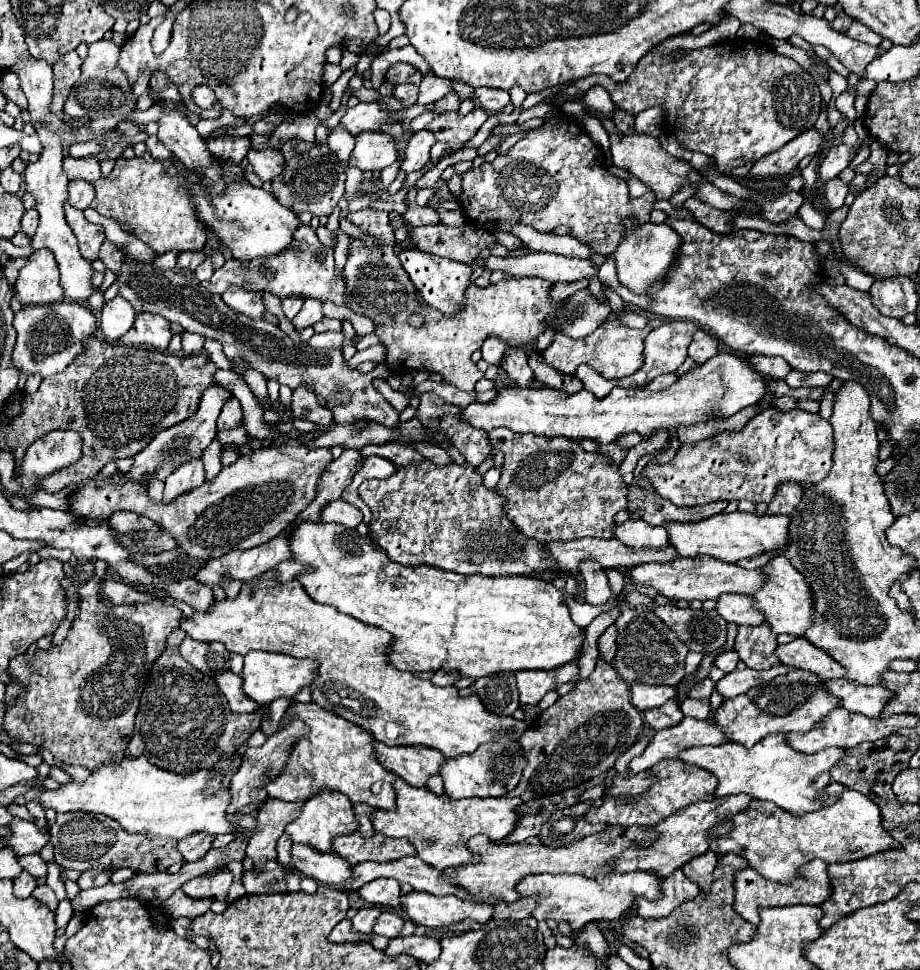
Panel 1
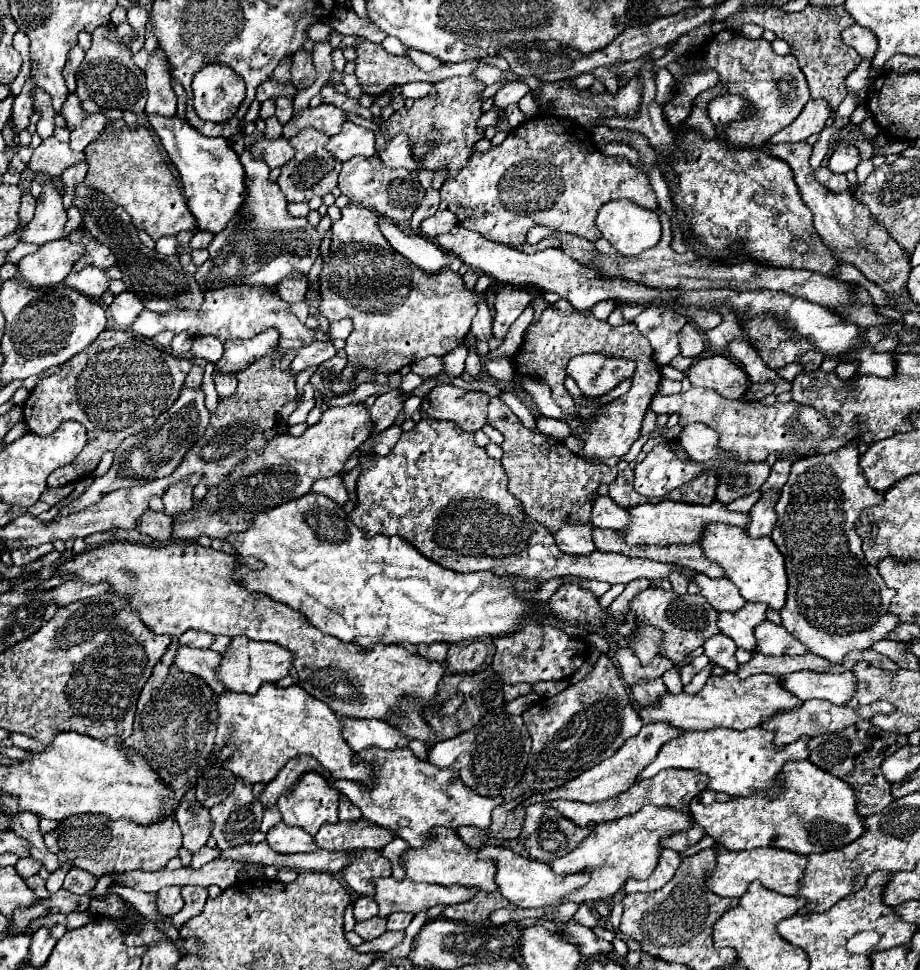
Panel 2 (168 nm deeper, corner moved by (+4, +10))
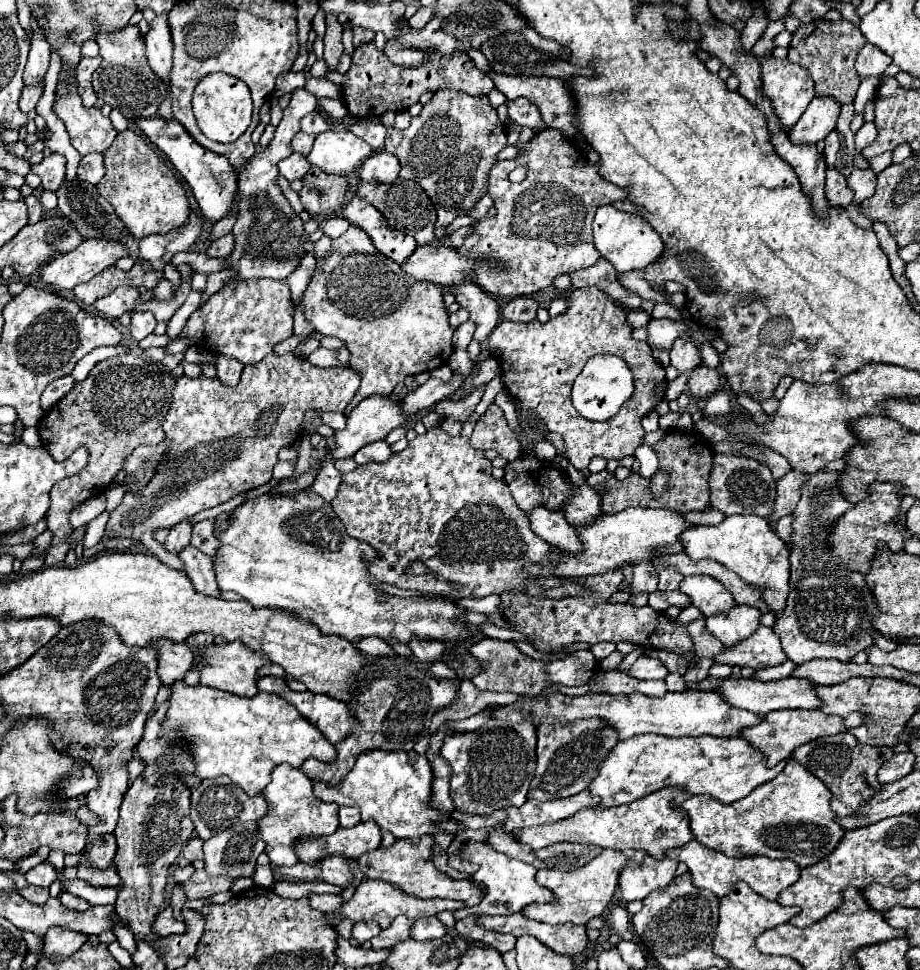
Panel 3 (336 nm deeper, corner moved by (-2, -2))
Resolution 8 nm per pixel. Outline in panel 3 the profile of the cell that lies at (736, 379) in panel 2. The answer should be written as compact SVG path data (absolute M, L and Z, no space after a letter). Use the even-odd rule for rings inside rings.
M706 365L696 367L688 377L688 387L694 397L708 397L716 389L720 389L720 375L716 369L710 369Z

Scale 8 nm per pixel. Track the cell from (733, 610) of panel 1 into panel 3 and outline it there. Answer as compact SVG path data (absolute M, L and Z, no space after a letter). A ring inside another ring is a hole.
M706 575L684 577L680 583L680 591L690 597L690 603L696 605L704 617L710 617L714 613L724 613L734 605L730 591L714 577Z

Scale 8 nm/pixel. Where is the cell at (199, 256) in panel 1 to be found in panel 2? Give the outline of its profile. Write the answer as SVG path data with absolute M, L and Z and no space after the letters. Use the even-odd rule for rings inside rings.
M196 231L196 235L190 239L190 249L204 249L210 245L212 241L212 233L204 233L204 231Z

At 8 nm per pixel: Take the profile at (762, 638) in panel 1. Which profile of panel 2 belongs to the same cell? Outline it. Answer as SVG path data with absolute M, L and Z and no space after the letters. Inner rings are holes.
M746 603L744 609L736 613L720 613L718 625L724 635L728 635L740 649L748 653L756 651L754 629L766 621L766 605L760 603Z

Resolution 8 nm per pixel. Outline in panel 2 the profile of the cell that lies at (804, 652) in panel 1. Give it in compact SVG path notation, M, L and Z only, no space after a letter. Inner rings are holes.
M766 621L764 625L758 625L756 629L756 645L758 645L758 653L764 655L802 655L802 653L810 653L808 647L800 641L796 641L796 637L792 637L782 625L774 625L770 621Z

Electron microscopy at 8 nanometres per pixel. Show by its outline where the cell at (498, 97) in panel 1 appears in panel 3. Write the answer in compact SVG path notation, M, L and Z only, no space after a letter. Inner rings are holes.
M526 99L508 101L508 113L510 113L510 119L512 121L516 121L522 127L530 127L534 133L546 129L546 123L542 121L542 115L540 115L538 107L532 105Z

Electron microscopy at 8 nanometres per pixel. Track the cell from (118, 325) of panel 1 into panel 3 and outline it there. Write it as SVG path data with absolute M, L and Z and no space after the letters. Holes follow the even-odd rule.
M142 311L142 313L134 313L132 315L132 323L130 323L130 333L136 341L142 341L144 337L148 337L156 327L156 319L150 311Z

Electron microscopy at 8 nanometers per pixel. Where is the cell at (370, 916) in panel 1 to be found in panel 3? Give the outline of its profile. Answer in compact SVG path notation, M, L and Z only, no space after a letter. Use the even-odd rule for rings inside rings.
M360 921L358 925L352 927L352 937L362 945L370 941L372 937L376 937L378 931L380 931L380 925L376 921Z

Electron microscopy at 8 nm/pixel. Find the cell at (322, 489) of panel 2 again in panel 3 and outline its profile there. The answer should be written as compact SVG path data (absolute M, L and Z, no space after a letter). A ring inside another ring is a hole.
M324 461L312 483L312 491L318 493L324 501L332 501L340 481L342 481L342 473L334 467L334 461Z

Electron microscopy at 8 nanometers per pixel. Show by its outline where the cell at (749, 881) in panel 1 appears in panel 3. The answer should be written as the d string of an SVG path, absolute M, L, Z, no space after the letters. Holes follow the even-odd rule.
M690 841L690 845L670 849L666 853L666 857L686 863L690 869L690 875L692 875L692 883L700 889L714 891L718 897L726 895L736 881L746 881L754 893L758 893L770 901L776 901L778 893L782 889L790 887L798 879L798 873L800 873L800 867L790 859L770 859L770 857L760 857L760 855L728 857L716 849L708 849L706 845L702 845L698 841Z

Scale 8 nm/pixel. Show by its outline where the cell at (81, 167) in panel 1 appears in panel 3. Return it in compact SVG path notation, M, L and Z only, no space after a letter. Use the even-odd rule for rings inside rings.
M52 153L50 157L44 157L38 165L32 165L32 173L40 175L44 189L56 191L62 185L66 173L66 159L58 153Z

